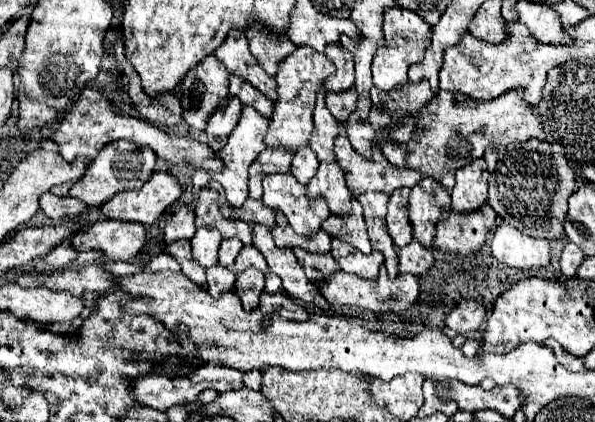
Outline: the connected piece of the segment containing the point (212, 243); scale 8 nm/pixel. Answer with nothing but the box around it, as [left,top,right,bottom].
[191,227,223,267]

